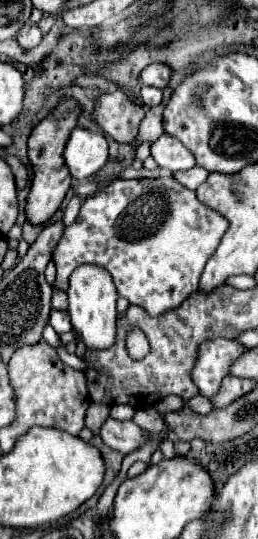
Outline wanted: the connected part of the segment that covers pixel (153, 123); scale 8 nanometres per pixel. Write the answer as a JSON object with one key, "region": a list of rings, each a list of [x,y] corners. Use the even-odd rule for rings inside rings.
{"region":[[[164,88],[163,103],[146,110],[146,116],[142,118],[140,130],[138,130],[138,136],[136,136],[136,146],[144,144],[144,142],[152,144],[160,134],[164,134],[164,128],[162,128],[162,110],[165,108],[165,102],[169,101],[170,94],[172,94],[172,88]]]}

